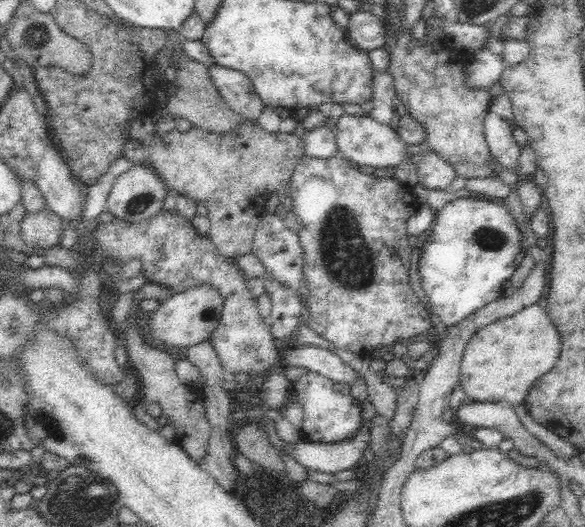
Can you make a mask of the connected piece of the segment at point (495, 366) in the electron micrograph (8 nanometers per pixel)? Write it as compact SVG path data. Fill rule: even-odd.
M539 303L528 305L527 307L517 311L517 313L511 314L507 317L502 317L501 319L493 321L493 323L484 325L472 335L468 345L464 347L458 384L461 385L465 391L466 397L471 397L475 402L500 402L511 405L512 407L517 404L523 404L525 397L527 397L527 393L529 393L529 389L531 389L531 385L533 385L541 375L551 371L551 369L555 367L555 363L557 363L557 361L559 361L559 357L561 357L561 347L561 336L557 333L557 327L555 327L555 324L553 324L553 322L551 322L551 318L549 318L549 310L547 310L547 306L539 305Z

